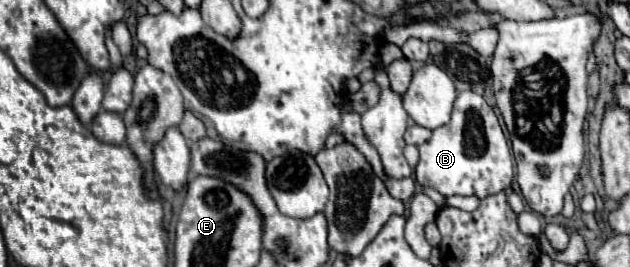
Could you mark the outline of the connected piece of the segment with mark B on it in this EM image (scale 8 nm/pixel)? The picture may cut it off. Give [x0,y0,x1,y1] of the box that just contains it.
[415,91,513,199]

